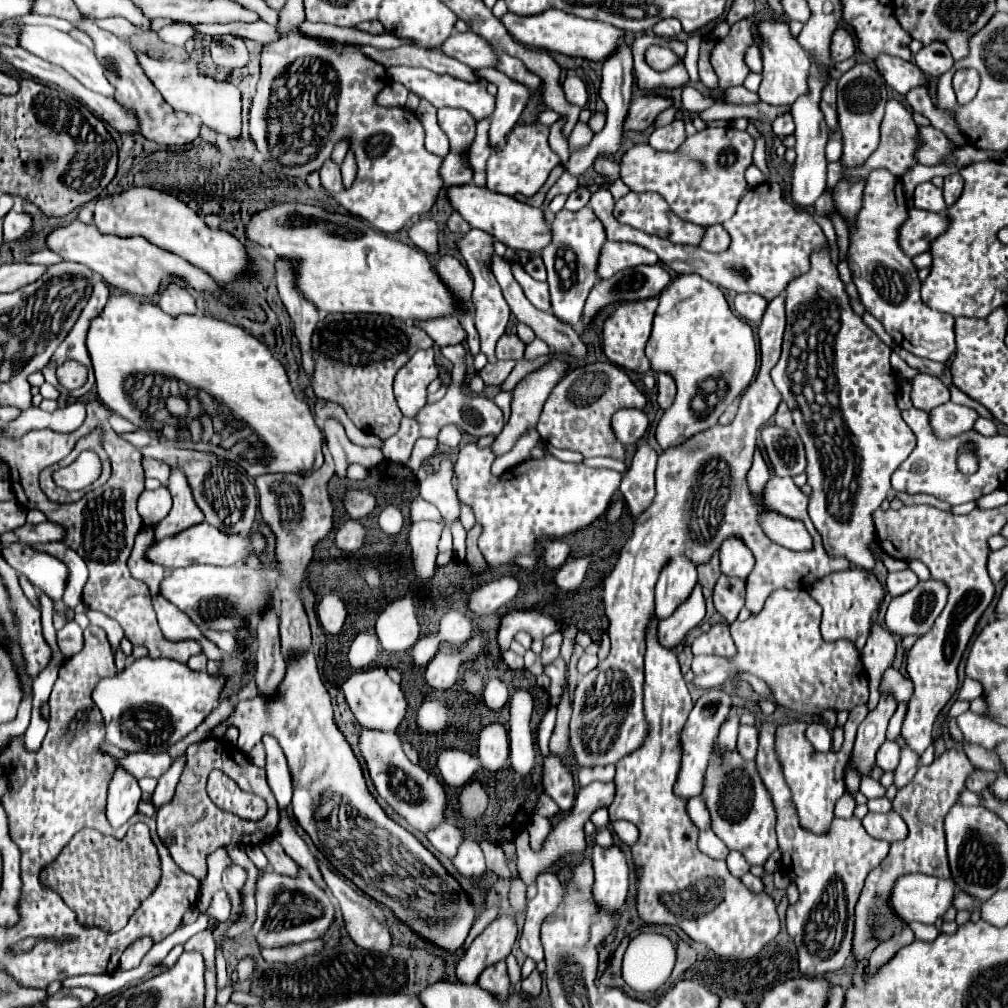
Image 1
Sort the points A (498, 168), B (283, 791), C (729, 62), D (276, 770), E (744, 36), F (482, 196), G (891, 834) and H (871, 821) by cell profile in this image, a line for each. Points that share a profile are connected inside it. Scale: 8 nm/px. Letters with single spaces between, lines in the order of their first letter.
A
B D
C E
F
G H

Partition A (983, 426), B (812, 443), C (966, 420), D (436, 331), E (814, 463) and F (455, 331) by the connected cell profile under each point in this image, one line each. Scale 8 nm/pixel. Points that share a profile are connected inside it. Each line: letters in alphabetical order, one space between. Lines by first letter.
A
B E
C
D F

